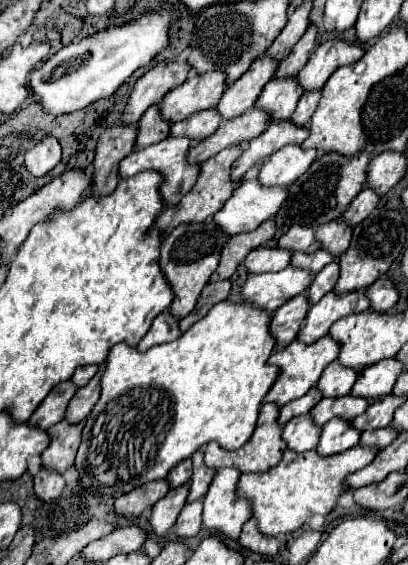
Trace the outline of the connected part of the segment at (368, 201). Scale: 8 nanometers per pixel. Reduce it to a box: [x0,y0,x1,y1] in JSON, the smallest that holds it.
[343,189,379,227]

